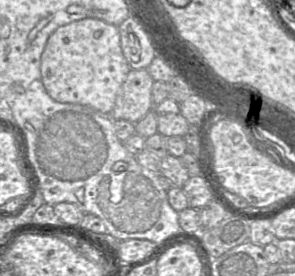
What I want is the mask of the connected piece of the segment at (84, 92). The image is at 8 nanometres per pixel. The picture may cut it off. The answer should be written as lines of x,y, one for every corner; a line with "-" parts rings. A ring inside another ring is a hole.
84,18
57,28
48,38
48,41
46,43
45,49
41,57
42,83
47,93
50,95
50,97
53,100
59,103
73,103
73,104
81,104
81,105
89,106
106,115
110,115
114,107
118,90
122,85
122,83
124,82
130,69
131,68
129,67
121,49
120,34
119,34
118,26
114,26
112,24
109,24
107,22
104,22
102,20
95,19
95,18

